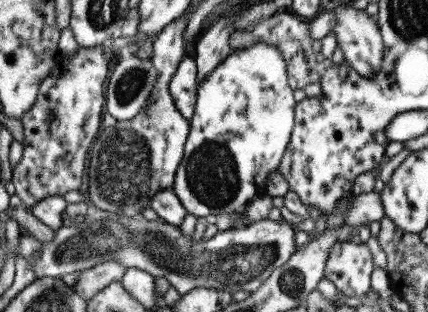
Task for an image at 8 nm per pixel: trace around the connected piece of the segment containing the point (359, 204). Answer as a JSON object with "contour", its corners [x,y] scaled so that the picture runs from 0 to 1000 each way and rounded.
{"contour":[[[876,612],[843,619],[843,625],[820,628],[813,667],[806,679],[806,699],[801,699],[801,718],[787,734],[794,734],[801,721],[813,721],[815,728],[839,728],[843,721],[857,724],[867,708],[886,708],[895,692],[897,683],[886,619],[876,619]]]}

